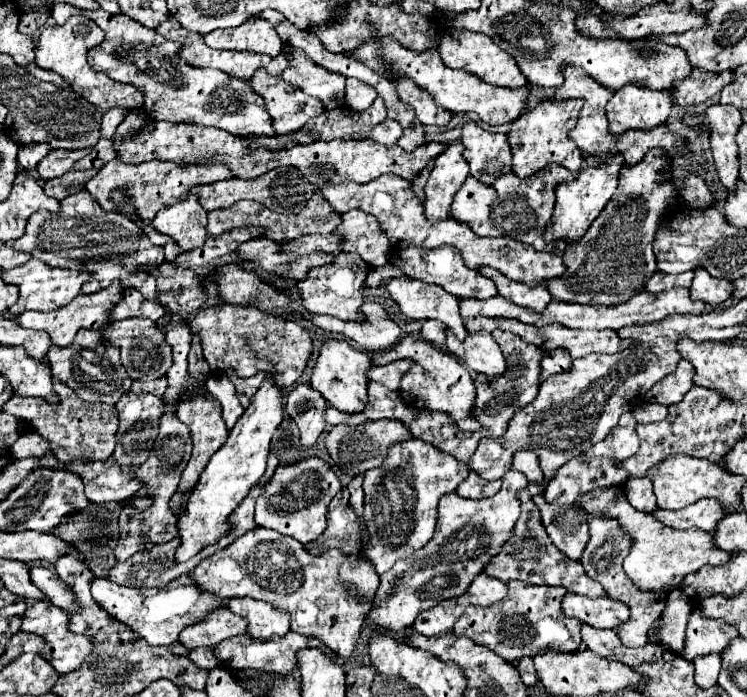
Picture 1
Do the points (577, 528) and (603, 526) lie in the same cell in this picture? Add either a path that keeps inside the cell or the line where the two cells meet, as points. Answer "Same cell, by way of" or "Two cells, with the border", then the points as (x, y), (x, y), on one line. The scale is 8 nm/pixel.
Two cells, with the border (579, 560), (582, 557), (583, 551), (585, 550), (585, 547), (587, 546), (587, 543), (590, 539), (590, 533), (587, 523), (588, 514)

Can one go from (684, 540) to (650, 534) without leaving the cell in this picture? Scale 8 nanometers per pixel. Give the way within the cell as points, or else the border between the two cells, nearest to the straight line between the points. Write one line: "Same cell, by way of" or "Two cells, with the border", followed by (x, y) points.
Same cell, by way of (667, 545)

